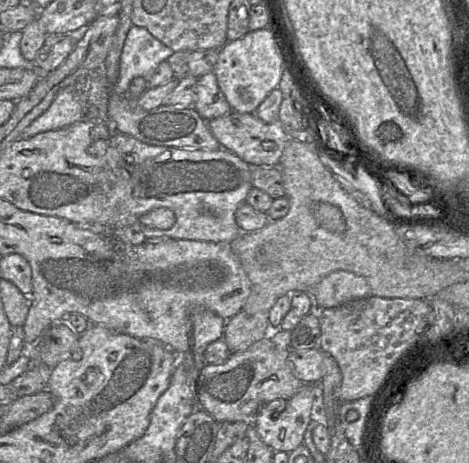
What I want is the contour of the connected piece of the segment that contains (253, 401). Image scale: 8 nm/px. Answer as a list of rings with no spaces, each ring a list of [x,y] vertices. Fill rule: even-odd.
[[[265,337],[243,352],[232,353],[222,364],[202,364],[197,378],[200,408],[219,423],[251,421],[268,402],[292,397],[304,383],[294,375],[288,355],[289,350],[279,349]]]

